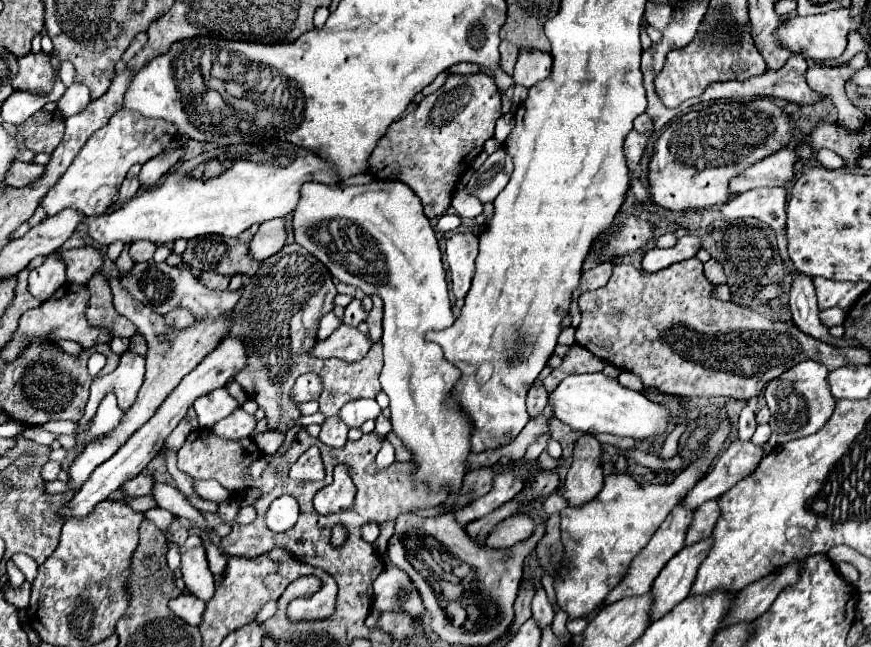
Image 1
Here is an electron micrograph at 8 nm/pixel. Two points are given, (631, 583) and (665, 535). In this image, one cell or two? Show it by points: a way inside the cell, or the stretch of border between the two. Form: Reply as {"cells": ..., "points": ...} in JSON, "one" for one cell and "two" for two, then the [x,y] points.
{"cells":"one","points":[[651,560]]}

